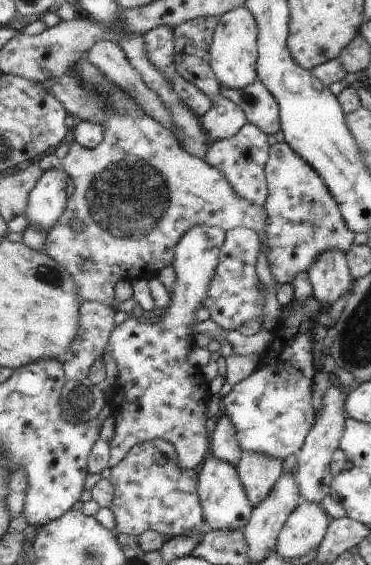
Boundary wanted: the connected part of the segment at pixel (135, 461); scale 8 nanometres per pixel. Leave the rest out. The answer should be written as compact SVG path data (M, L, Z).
M162 439L138 444L121 464L110 469L108 480L115 490L111 510L119 533L139 538L144 532L152 530L166 538L176 538L207 532L201 496L197 492L199 470L182 466L174 444Z

